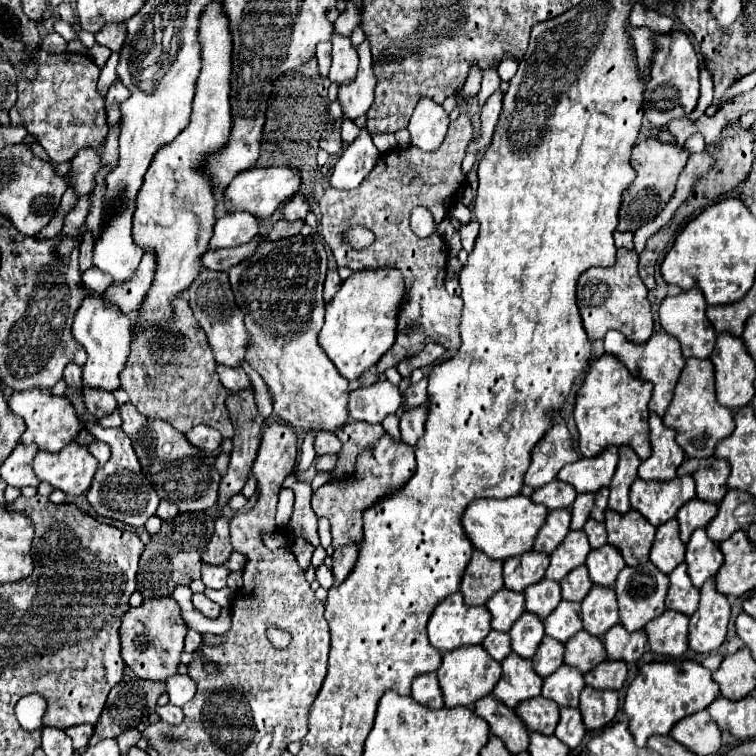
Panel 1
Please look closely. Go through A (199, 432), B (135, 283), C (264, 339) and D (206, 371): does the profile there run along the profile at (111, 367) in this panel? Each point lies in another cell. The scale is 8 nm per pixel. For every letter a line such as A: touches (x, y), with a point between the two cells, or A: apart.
A: apart
B: touches (118, 306)
C: apart
D: touches (128, 354)

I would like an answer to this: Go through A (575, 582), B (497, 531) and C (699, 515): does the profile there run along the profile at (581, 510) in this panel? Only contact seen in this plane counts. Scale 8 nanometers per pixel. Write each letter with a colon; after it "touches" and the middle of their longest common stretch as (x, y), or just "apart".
A: apart
B: apart
C: apart

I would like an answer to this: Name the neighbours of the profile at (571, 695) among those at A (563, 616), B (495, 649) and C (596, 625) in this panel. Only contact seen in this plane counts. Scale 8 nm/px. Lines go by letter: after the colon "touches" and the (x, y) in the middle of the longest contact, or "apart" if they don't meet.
A: apart
B: apart
C: apart

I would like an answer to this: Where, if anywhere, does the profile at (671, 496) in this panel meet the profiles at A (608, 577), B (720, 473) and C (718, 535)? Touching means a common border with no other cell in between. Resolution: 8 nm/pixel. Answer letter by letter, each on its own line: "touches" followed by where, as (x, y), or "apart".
A: apart
B: touches (692, 478)
C: apart

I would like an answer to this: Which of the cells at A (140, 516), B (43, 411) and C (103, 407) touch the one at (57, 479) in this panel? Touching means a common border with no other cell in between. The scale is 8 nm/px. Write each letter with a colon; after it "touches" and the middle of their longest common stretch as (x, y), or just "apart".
A: touches (93, 478)
B: touches (57, 451)
C: apart

